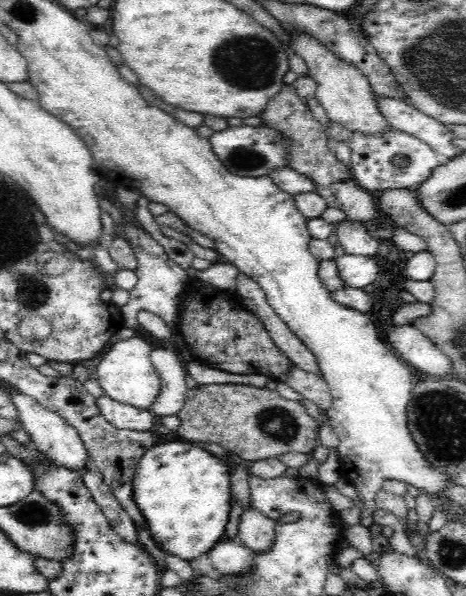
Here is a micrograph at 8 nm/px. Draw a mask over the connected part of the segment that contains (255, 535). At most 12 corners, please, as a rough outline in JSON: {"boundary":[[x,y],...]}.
{"boundary":[[242,509],[235,540],[254,555],[269,552],[275,524]]}

